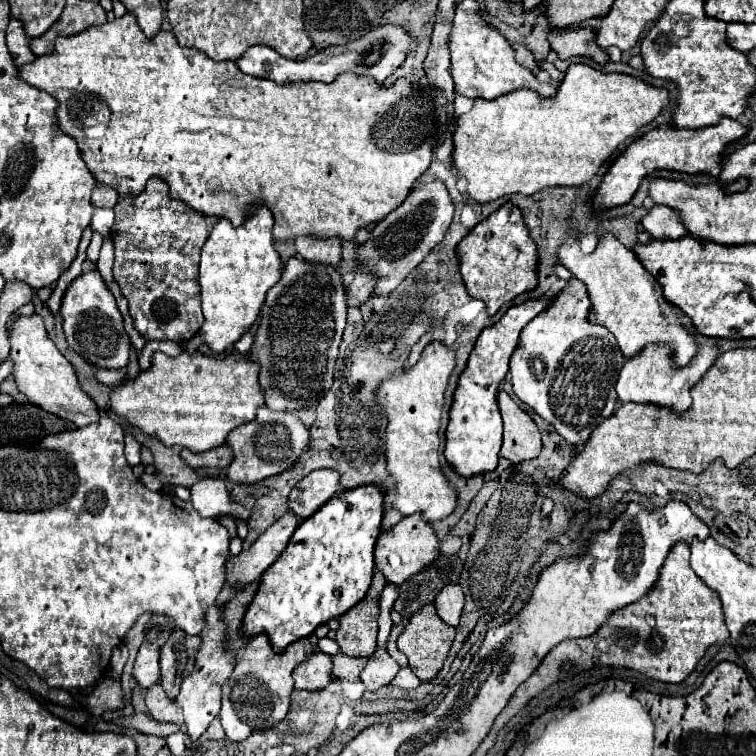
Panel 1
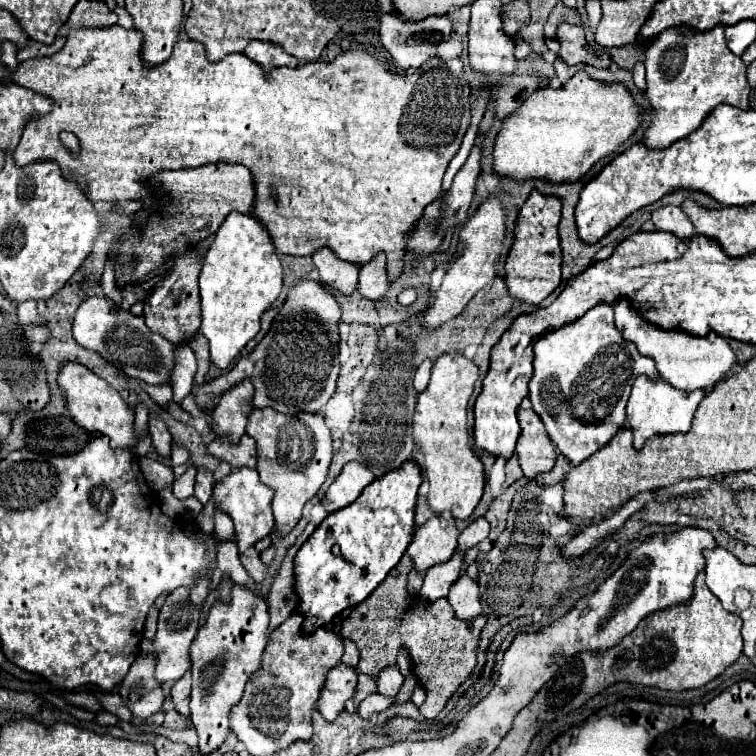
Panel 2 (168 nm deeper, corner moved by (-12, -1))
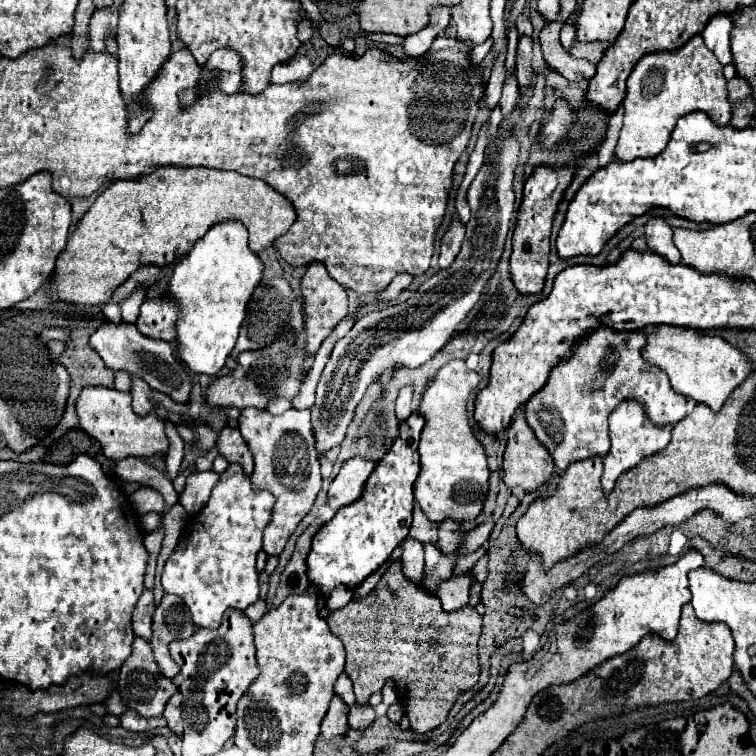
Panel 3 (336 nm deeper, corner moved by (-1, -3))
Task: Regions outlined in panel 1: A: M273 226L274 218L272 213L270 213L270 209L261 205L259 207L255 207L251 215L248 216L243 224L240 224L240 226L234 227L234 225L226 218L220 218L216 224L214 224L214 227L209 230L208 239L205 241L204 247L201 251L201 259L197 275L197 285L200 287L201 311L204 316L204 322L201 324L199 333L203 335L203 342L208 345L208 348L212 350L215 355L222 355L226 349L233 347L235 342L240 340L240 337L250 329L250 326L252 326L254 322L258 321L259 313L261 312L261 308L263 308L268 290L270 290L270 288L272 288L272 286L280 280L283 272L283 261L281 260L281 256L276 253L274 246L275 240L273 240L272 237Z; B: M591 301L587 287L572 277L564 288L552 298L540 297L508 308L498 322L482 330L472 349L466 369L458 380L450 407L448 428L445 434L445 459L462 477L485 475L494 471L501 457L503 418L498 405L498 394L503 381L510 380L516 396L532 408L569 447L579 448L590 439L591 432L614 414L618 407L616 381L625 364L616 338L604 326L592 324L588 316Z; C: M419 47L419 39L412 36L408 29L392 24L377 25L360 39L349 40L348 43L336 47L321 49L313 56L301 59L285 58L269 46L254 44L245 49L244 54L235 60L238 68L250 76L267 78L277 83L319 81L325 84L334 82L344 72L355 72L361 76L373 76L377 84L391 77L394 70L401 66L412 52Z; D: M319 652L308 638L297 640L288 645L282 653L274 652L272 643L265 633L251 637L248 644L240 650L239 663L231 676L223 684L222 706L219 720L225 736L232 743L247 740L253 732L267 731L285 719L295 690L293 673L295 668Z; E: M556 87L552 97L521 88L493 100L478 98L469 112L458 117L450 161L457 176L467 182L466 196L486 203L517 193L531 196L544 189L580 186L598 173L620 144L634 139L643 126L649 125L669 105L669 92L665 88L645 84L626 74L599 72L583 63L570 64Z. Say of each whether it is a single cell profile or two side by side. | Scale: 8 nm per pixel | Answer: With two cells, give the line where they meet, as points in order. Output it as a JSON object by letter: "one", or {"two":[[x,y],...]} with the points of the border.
{"A":"one","B":{"two":[[551,298],[547,306],[521,330],[518,342],[508,362],[508,377]]},"C":"one","D":"one","E":"one"}

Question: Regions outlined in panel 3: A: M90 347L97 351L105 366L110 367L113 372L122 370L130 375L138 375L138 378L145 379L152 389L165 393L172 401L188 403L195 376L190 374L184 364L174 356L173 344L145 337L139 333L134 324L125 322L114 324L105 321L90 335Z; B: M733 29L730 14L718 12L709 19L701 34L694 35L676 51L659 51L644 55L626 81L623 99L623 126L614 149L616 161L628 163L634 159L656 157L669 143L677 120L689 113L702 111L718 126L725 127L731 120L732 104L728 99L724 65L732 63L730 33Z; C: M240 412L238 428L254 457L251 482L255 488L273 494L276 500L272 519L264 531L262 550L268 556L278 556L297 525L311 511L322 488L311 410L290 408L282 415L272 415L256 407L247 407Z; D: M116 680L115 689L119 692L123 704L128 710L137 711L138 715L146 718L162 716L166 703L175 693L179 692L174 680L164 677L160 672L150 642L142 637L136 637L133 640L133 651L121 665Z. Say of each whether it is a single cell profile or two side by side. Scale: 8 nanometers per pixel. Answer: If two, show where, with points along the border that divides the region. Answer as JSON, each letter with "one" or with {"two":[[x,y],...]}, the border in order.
{"A":"one","B":{"two":[[700,34],[704,44],[723,66]]},"C":"one","D":"one"}

